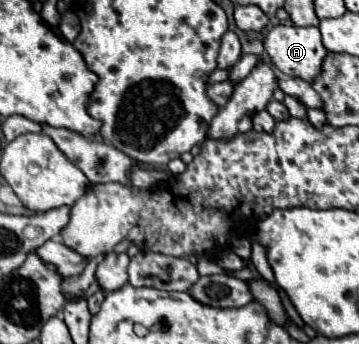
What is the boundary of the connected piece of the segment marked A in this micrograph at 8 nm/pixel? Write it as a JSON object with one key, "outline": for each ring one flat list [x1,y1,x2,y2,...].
{"outline":[[279,23,271,29,271,33,265,35,263,47,275,69,279,69,289,77,299,77,305,81,313,81,319,75,321,63,327,55,327,49,323,47,323,41,321,41,319,27,295,27,295,25]]}

